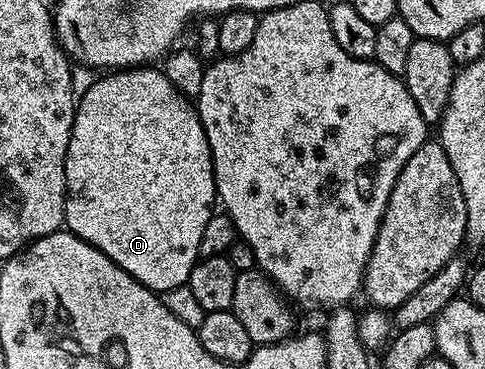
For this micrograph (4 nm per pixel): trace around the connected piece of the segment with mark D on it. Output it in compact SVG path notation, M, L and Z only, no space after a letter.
M156 66L112 70L94 81L77 103L64 169L67 231L109 256L154 293L163 294L187 284L192 267L201 259L202 233L218 197L212 151L200 114L189 97L170 86L163 70Z

